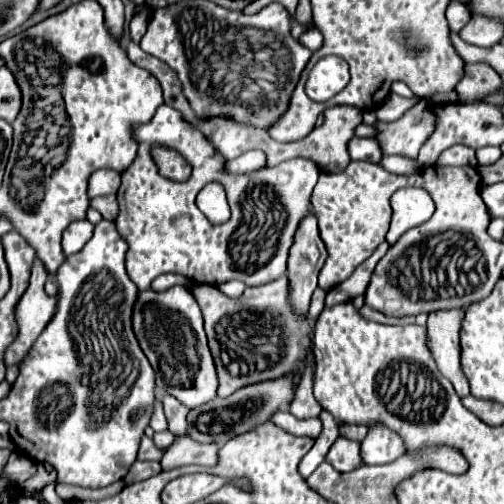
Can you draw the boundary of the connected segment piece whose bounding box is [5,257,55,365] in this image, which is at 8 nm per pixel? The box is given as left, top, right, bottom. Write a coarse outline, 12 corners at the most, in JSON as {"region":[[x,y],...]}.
{"region":[[35,257],[29,289],[17,305],[19,337],[7,365],[25,359],[55,315],[43,289],[49,271]]}

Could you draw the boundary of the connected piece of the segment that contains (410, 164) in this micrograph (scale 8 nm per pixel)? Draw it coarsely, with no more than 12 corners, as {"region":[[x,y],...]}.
{"region":[[387,155],[381,165],[397,175],[417,173],[415,159]]}

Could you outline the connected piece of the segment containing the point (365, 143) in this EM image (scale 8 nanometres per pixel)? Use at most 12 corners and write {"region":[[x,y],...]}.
{"region":[[367,137],[349,141],[351,159],[379,163],[383,159],[379,141]]}

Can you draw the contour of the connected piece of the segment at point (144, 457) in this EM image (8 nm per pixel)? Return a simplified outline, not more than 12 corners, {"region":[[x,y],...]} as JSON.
{"region":[[149,437],[141,439],[139,461],[159,461],[163,451]]}

